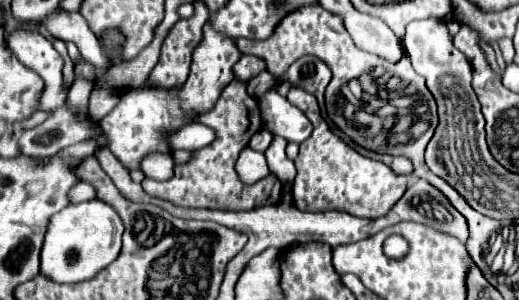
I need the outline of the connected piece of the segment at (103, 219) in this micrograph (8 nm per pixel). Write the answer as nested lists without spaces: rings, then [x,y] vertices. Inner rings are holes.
[[[92,199],[68,205],[50,219],[40,255],[40,274],[58,283],[74,284],[89,280],[118,257],[122,233],[122,219],[108,203]]]

